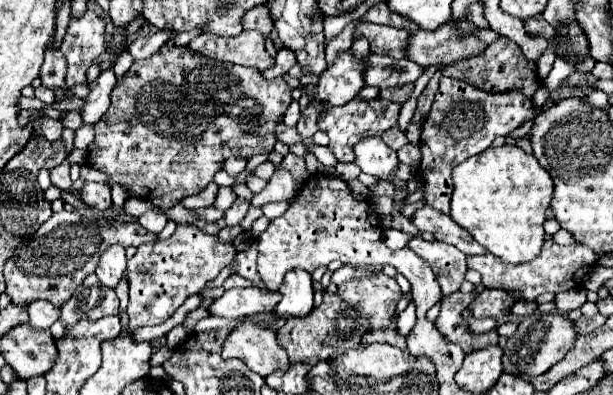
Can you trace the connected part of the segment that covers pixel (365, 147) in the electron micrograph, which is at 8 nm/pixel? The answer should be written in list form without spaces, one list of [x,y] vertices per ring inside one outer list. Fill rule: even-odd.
[[[365,136],[361,138],[361,142],[357,142],[357,146],[353,148],[355,150],[355,164],[367,172],[367,174],[373,174],[377,178],[383,178],[383,180],[391,180],[395,182],[397,186],[397,196],[395,196],[395,210],[399,210],[403,206],[403,198],[407,194],[401,192],[401,188],[405,186],[405,182],[397,180],[391,176],[391,172],[397,168],[399,160],[397,160],[397,152],[391,150],[381,138],[377,136]]]

